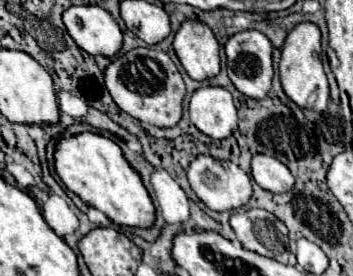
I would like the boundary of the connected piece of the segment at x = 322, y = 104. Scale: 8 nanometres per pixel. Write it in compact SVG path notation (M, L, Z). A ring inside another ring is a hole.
M313 22L297 24L285 38L279 62L283 92L301 108L311 108L323 112L329 102L329 84L321 64L321 32Z

